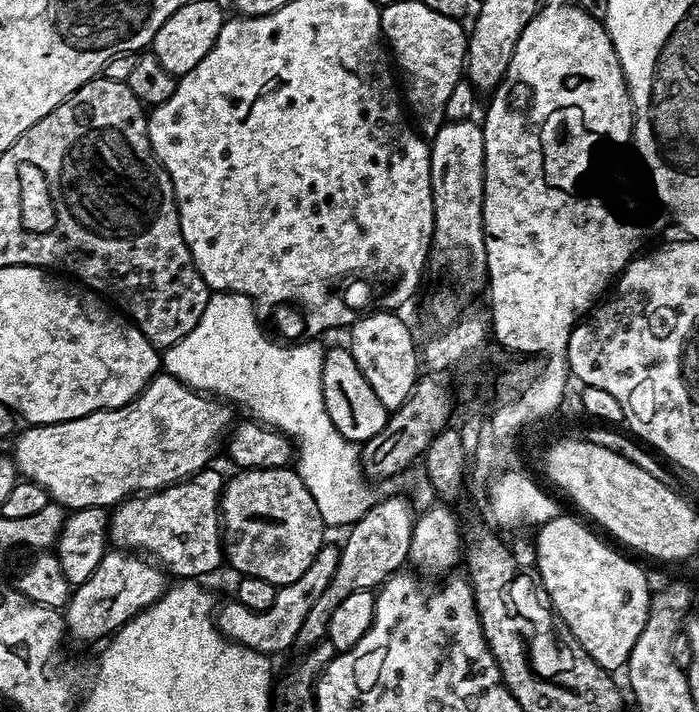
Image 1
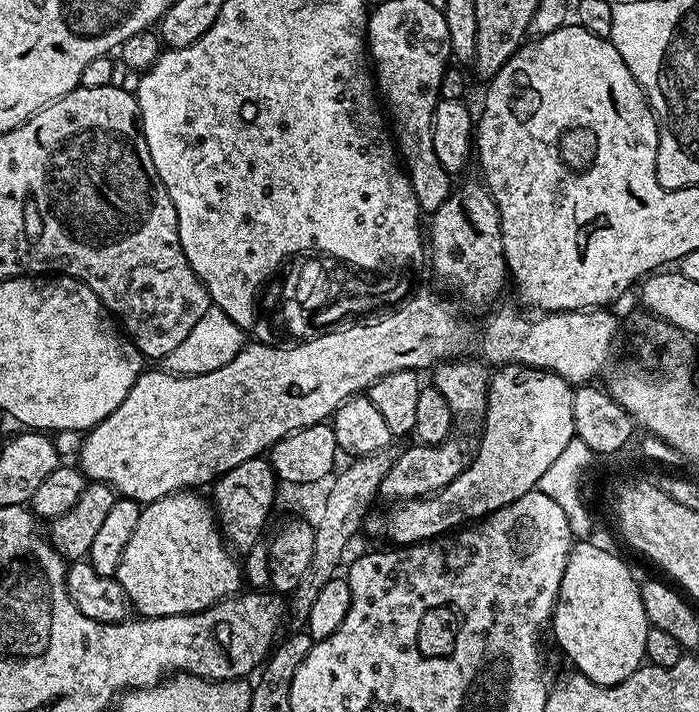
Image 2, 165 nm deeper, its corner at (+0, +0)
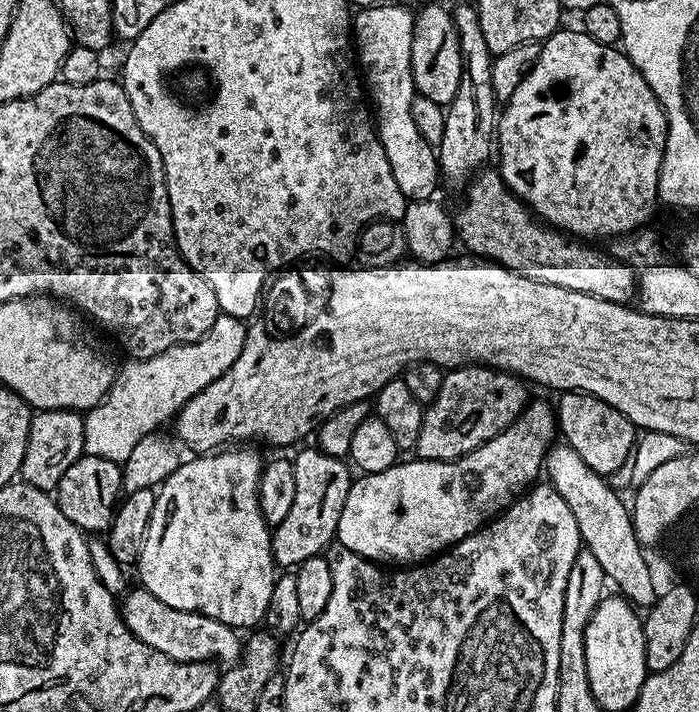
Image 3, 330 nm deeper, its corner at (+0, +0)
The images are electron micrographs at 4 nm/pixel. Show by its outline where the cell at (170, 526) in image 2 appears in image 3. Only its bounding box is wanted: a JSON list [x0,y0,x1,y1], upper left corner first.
[138,446,278,630]

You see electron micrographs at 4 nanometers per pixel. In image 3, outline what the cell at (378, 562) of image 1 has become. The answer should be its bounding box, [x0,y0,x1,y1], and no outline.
[415,364,530,460]

